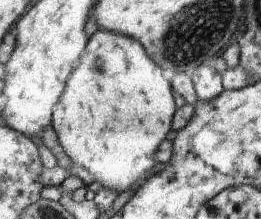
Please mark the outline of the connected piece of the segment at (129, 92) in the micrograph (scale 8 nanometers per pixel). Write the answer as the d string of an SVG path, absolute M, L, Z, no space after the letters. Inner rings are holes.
M97 32L82 56L55 109L53 128L73 163L86 168L103 187L137 190L153 176L155 150L173 130L171 118L177 112L173 84L143 44L125 34Z

